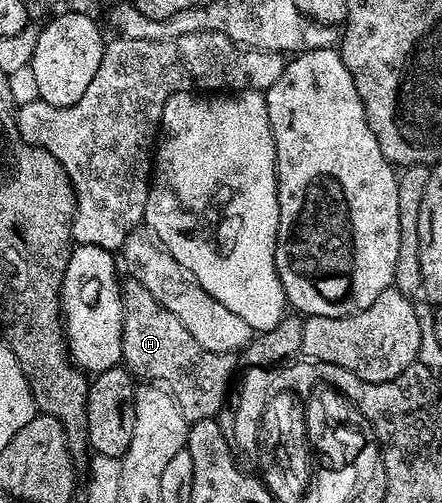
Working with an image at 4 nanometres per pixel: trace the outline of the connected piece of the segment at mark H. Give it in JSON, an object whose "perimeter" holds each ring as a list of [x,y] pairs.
{"perimeter":[[[127,277],[121,287],[122,362],[130,373],[142,380],[153,379],[169,390],[183,416],[191,423],[218,416],[234,374],[235,355],[217,354],[202,347],[196,336],[192,336],[192,332],[188,332],[188,328],[184,328],[184,324],[180,324],[180,320],[176,320],[176,316],[172,316],[172,312],[156,301],[152,292],[135,278]]]}

